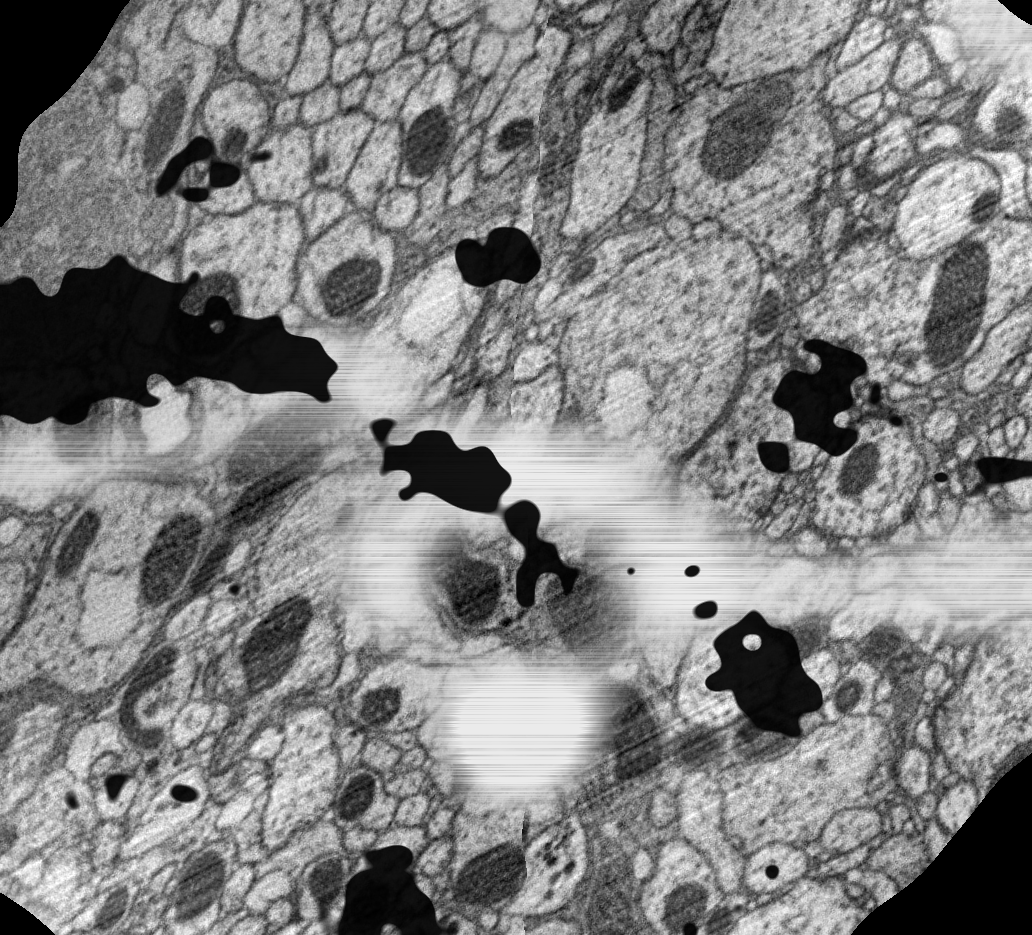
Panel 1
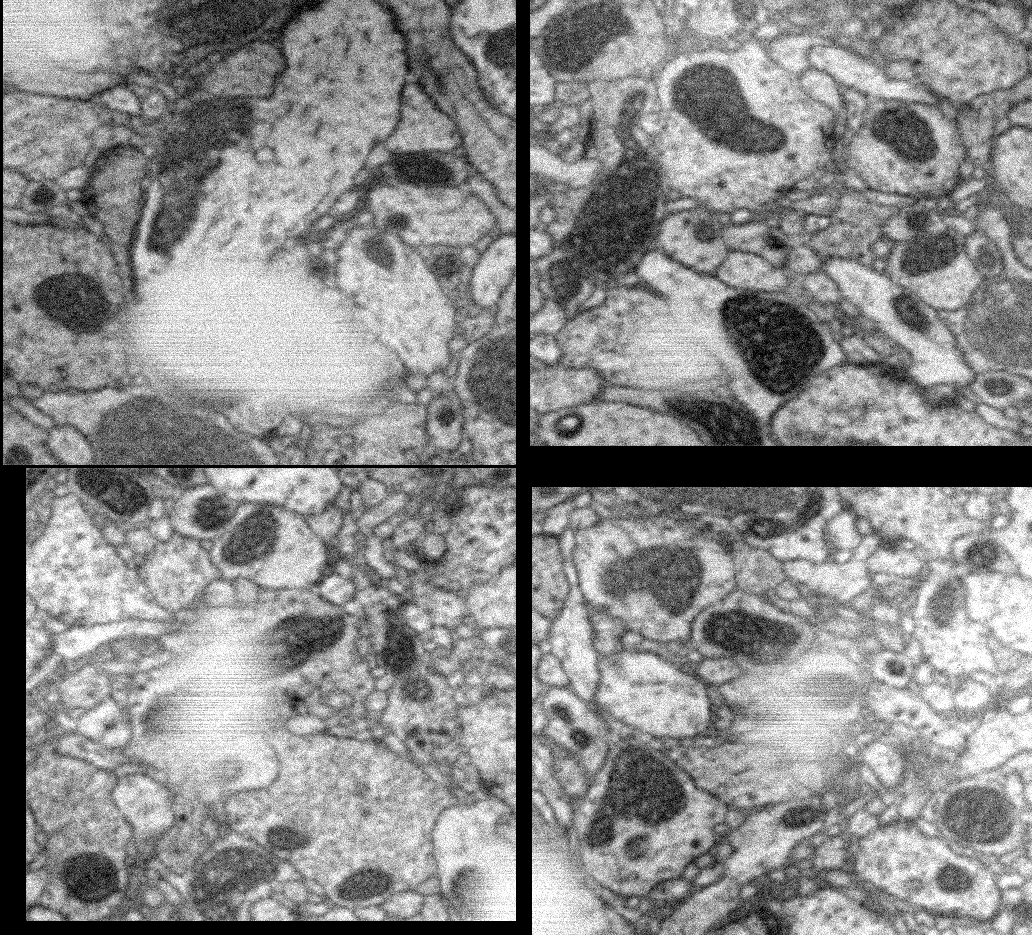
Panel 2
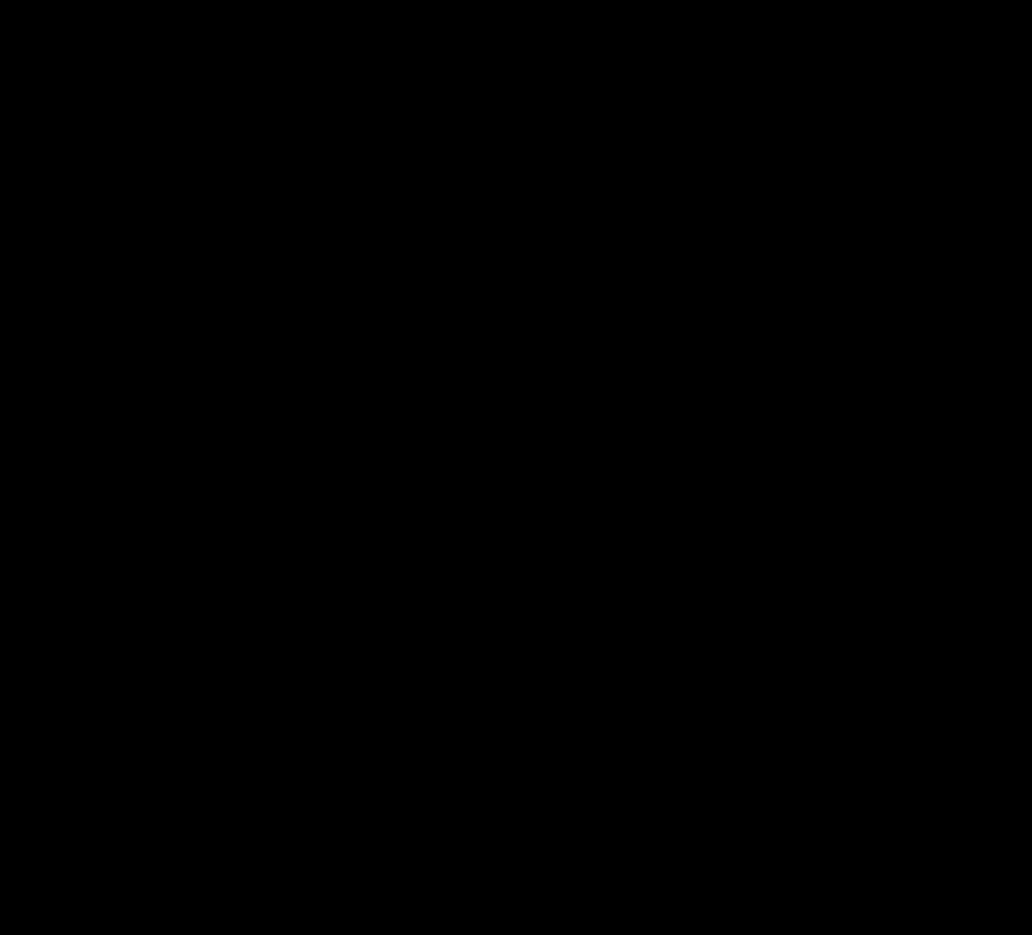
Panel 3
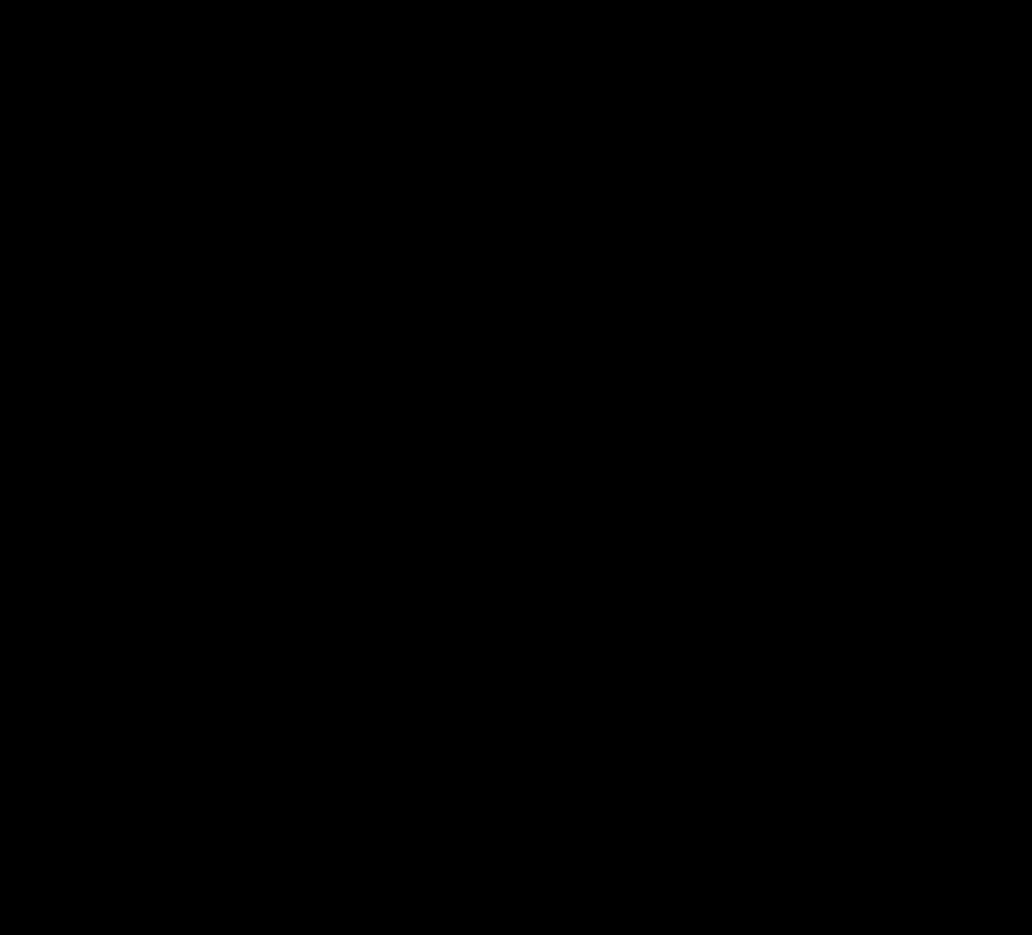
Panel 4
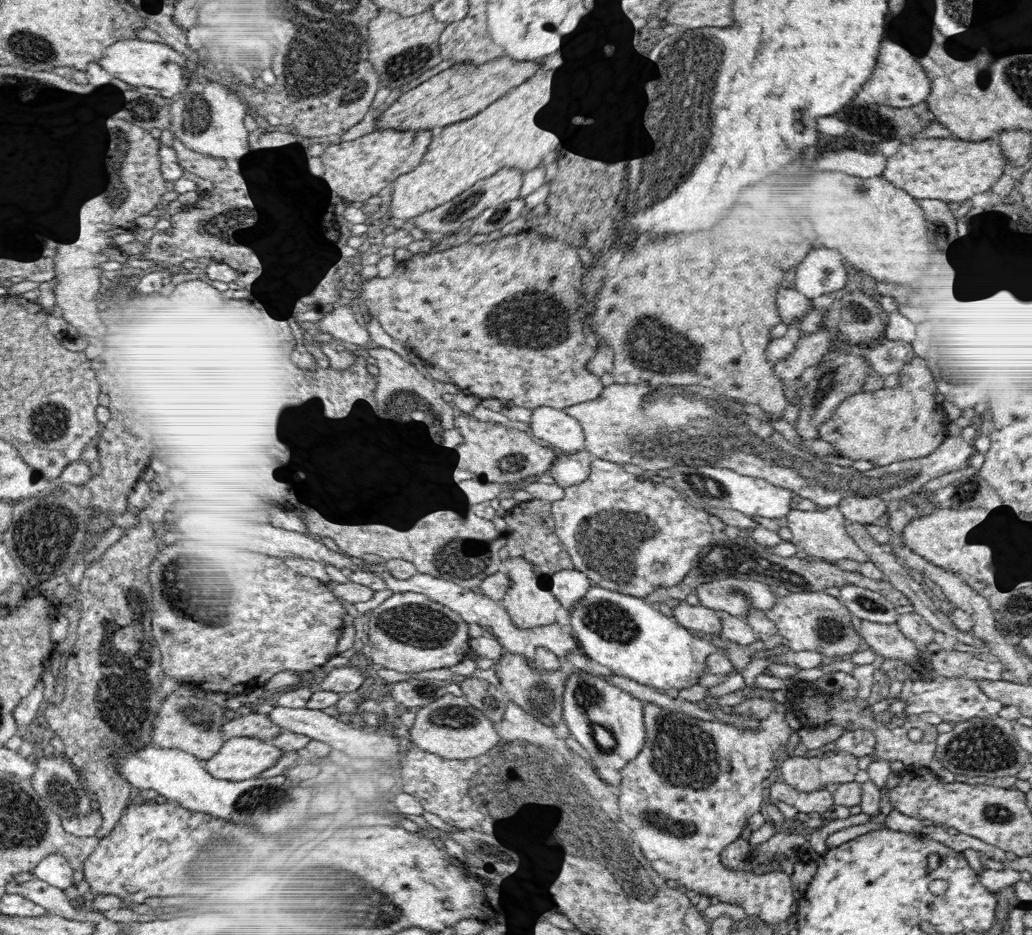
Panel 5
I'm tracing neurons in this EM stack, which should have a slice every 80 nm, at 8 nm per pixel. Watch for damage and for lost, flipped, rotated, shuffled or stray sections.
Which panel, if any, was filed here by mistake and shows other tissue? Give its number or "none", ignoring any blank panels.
1

